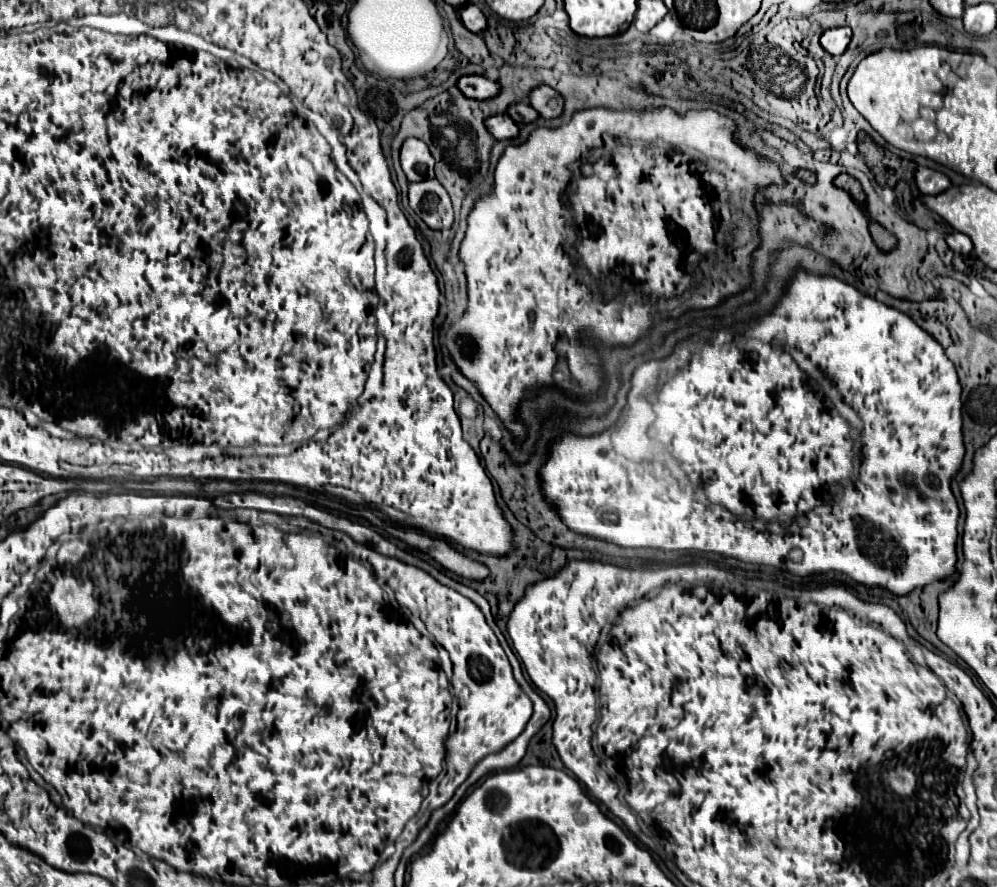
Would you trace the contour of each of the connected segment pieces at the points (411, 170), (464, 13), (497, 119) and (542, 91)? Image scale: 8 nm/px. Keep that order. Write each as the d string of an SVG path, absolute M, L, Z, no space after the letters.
M407 138L401 148L401 166L403 172L407 174L409 182L419 182L427 178L435 178L433 166L435 160L423 140L417 138Z
M467 4L465 8L459 10L459 16L461 16L461 22L465 24L467 30L471 30L475 34L481 34L483 30L487 30L487 18L483 16L483 12L477 6Z
M509 114L489 116L489 120L485 124L495 140L507 140L507 138L515 138L519 134L519 124L515 124Z
M537 86L531 92L531 106L543 118L559 118L563 114L563 96L549 86Z

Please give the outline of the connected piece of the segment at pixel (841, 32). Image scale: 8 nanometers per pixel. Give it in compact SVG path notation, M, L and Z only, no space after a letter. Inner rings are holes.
M841 26L841 28L831 28L825 30L821 36L821 46L831 54L831 56L839 56L847 50L851 40L851 28L849 26Z

